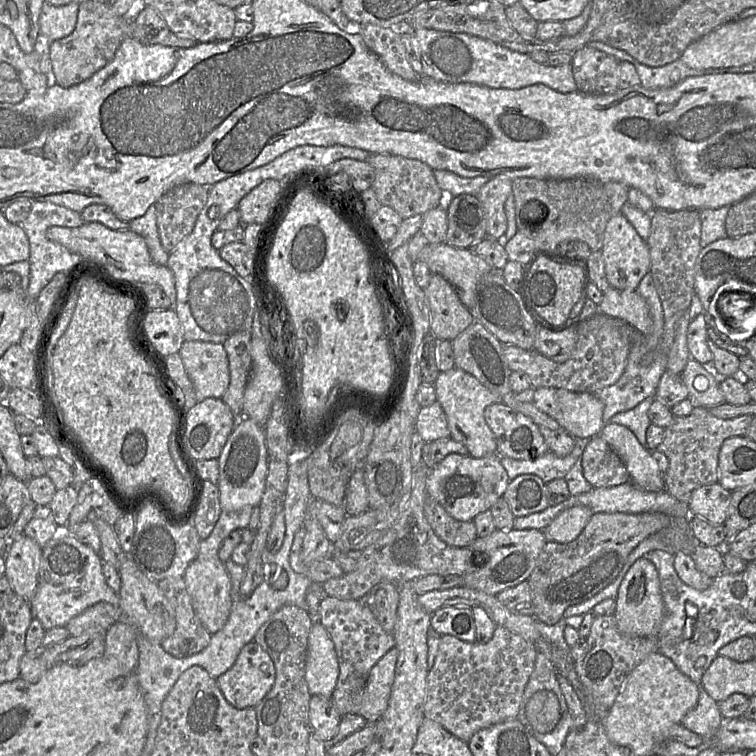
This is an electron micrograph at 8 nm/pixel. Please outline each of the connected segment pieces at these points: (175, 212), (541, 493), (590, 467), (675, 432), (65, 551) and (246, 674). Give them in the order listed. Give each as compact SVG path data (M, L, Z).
M197 183L180 184L165 192L154 204L160 241L168 253L193 230L207 202L210 187Z
M534 474L510 480L502 498L515 517L540 512L549 506L547 483Z
M600 435L587 443L581 461L584 477L595 488L618 486L631 480L619 455Z
M695 406L688 416L674 416L665 428L663 442L656 448L669 461L669 467L663 474L665 490L678 501L688 504L695 489L718 483L718 457L722 443L729 437L744 436L753 417L744 415L721 419L702 406Z
M66 526L57 527L53 537L41 547L41 552L38 588L29 604L33 617L40 621L45 630L53 627L65 627L73 617L99 602L119 603L119 594L106 583L102 570L103 560L99 553L80 542L73 534L68 533Z
M255 641L244 645L232 667L216 678L225 699L238 709L255 707L274 680L273 661Z

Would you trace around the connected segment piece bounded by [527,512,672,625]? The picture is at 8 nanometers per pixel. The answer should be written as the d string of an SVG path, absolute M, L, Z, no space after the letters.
M594 513L581 534L569 543L547 542L542 549L536 566L527 579L533 594L536 620L554 625L562 619L564 611L597 595L618 576L629 555L648 536L670 526L672 518L664 513Z

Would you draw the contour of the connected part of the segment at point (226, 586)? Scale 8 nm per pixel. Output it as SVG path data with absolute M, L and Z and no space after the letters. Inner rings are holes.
M195 558L185 570L183 579L190 595L193 608L203 626L214 634L221 630L228 621L233 603L232 582L224 562Z

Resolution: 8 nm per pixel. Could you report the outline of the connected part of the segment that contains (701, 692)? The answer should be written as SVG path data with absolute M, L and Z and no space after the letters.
M704 687L697 688L697 704L683 717L680 724L691 732L699 733L703 738L714 738L724 718L718 703L707 694Z

